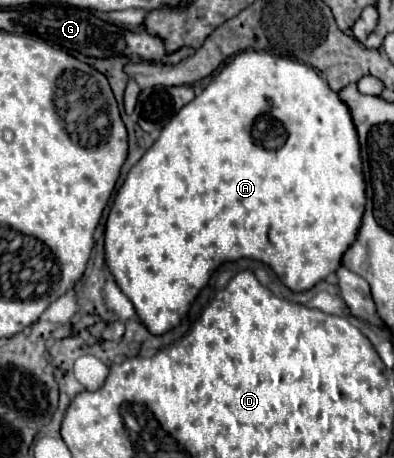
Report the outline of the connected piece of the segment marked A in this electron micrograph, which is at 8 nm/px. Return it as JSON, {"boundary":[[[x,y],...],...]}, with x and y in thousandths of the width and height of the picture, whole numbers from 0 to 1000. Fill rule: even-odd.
{"boundary":[[[622,109],[602,122],[591,122],[586,135],[571,140],[546,162],[546,170],[525,183],[525,192],[505,210],[495,210],[475,231],[464,231],[419,271],[419,279],[409,284],[409,297],[393,306],[393,314],[327,371],[312,406],[297,415],[292,441],[287,441],[277,472],[272,472],[266,572],[272,572],[277,594],[292,607],[297,624],[338,659],[343,681],[358,694],[358,703],[373,712],[373,721],[383,729],[409,734],[459,703],[459,694],[475,686],[480,668],[490,664],[490,655],[500,651],[510,629],[530,616],[530,603],[566,572],[581,572],[581,568],[642,563],[642,568],[678,576],[739,638],[769,638],[769,633],[794,629],[810,611],[825,611],[840,594],[850,594],[860,585],[871,550],[891,537],[891,524],[901,524],[901,507],[911,502],[911,480],[921,476],[929,437],[914,317],[906,310],[901,271],[891,262],[891,249],[881,245],[881,231],[860,218],[860,205],[850,205],[835,192],[835,183],[805,162],[799,148],[789,148],[769,135],[754,135],[728,122],[698,122],[683,114],[673,118],[668,109],[657,109],[657,114]]]}

